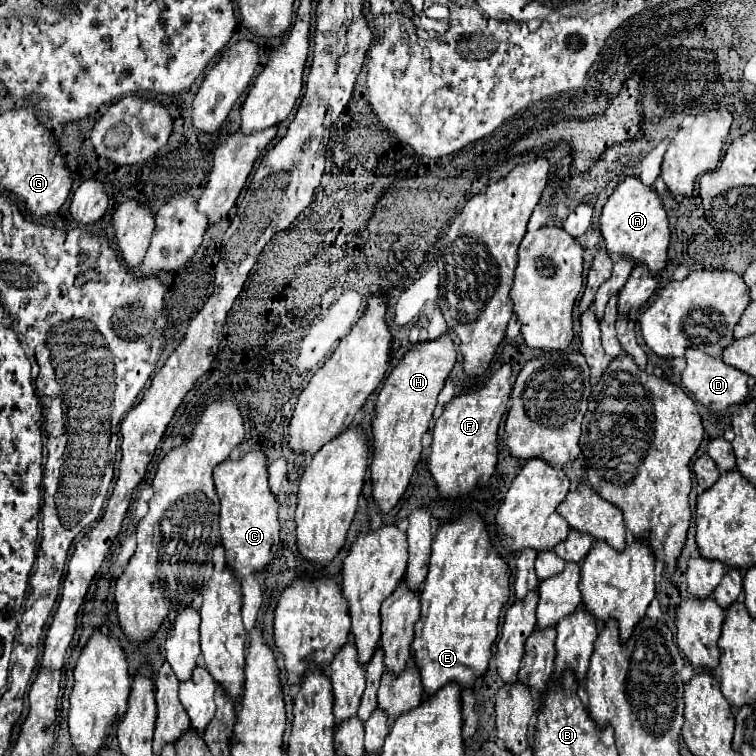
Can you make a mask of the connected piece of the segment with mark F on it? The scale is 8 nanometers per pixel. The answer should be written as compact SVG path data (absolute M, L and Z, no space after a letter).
M501 364L501 368L485 382L483 388L459 394L443 406L433 430L429 456L429 470L441 496L455 498L489 482L497 464L497 430L507 410L511 388L511 366Z

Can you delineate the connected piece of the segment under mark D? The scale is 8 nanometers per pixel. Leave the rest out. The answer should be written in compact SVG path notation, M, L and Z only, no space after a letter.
M687 348L685 360L687 360L687 368L681 374L683 386L689 392L693 392L695 400L699 400L703 406L707 406L713 412L721 412L727 406L739 404L739 402L745 400L745 396L747 396L747 374L745 372L741 372L737 368L731 368L721 358L707 356L707 354L703 354L695 348Z

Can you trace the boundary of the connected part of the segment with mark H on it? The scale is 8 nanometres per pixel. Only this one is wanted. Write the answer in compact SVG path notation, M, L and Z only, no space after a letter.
M449 334L437 340L411 344L401 362L383 382L377 398L375 418L373 418L373 498L381 512L387 514L399 498L405 494L407 484L415 472L421 458L421 438L429 430L429 422L437 404L437 396L445 386L445 380L455 364L455 346Z

